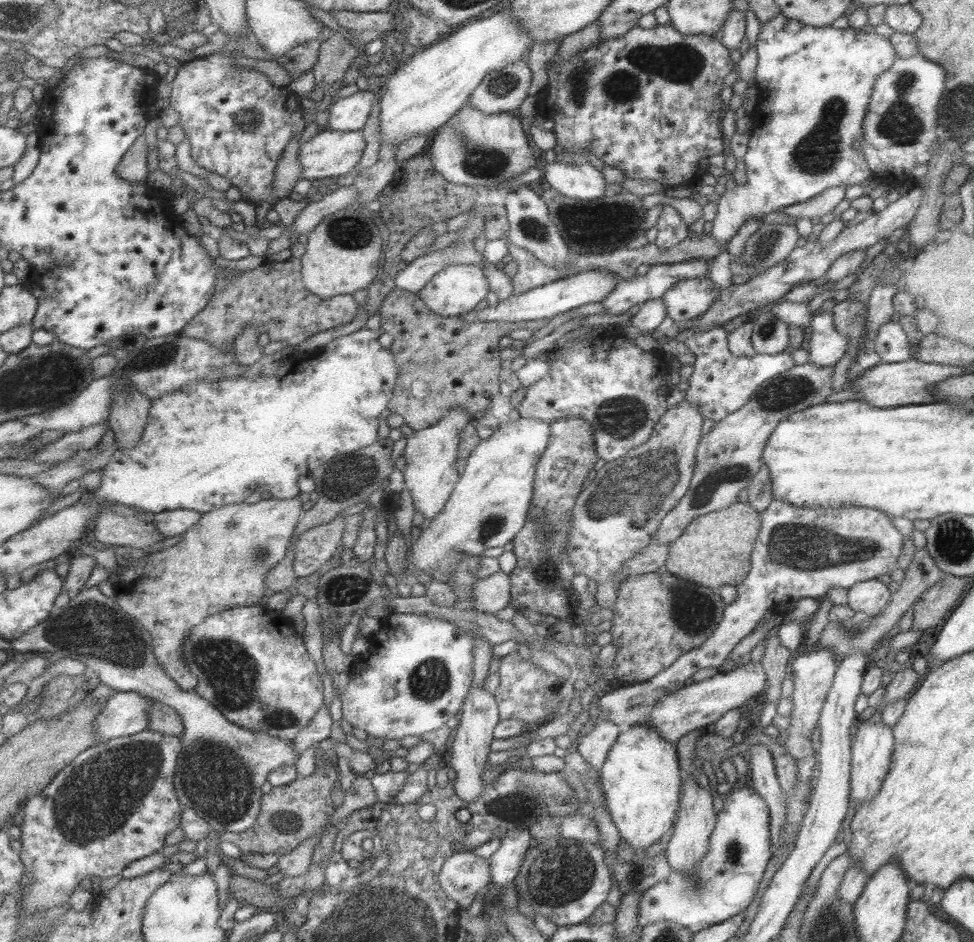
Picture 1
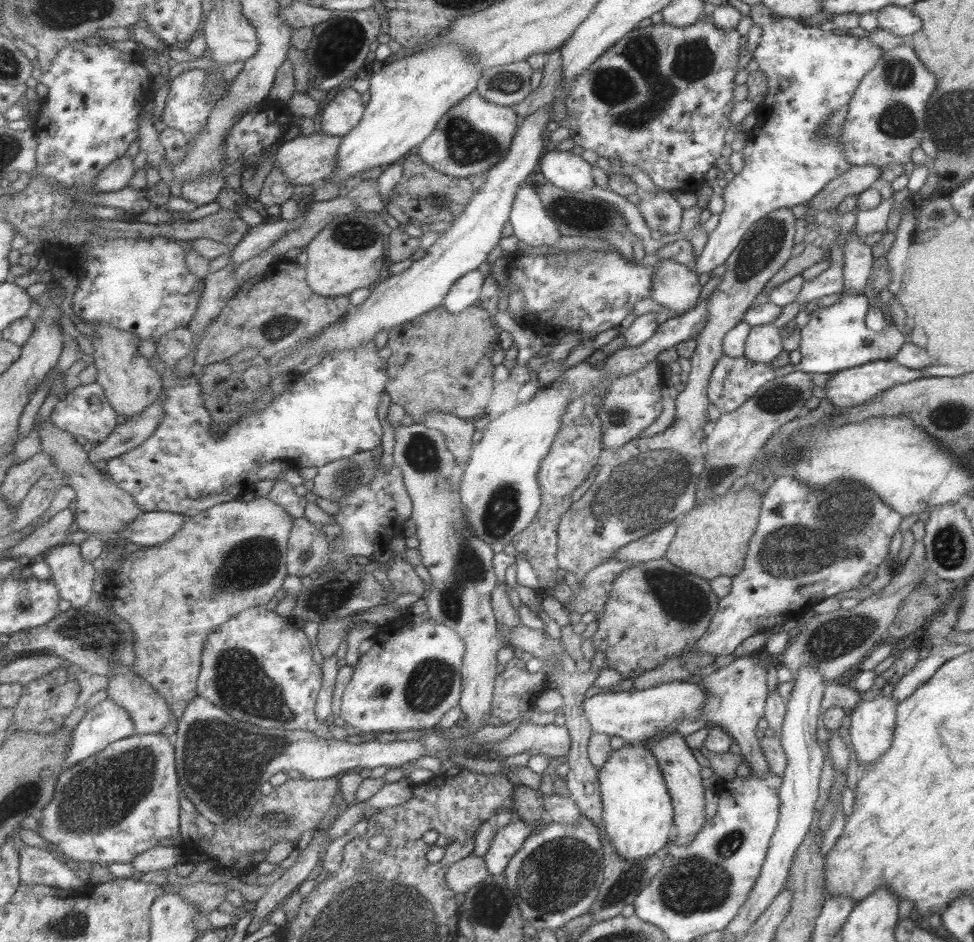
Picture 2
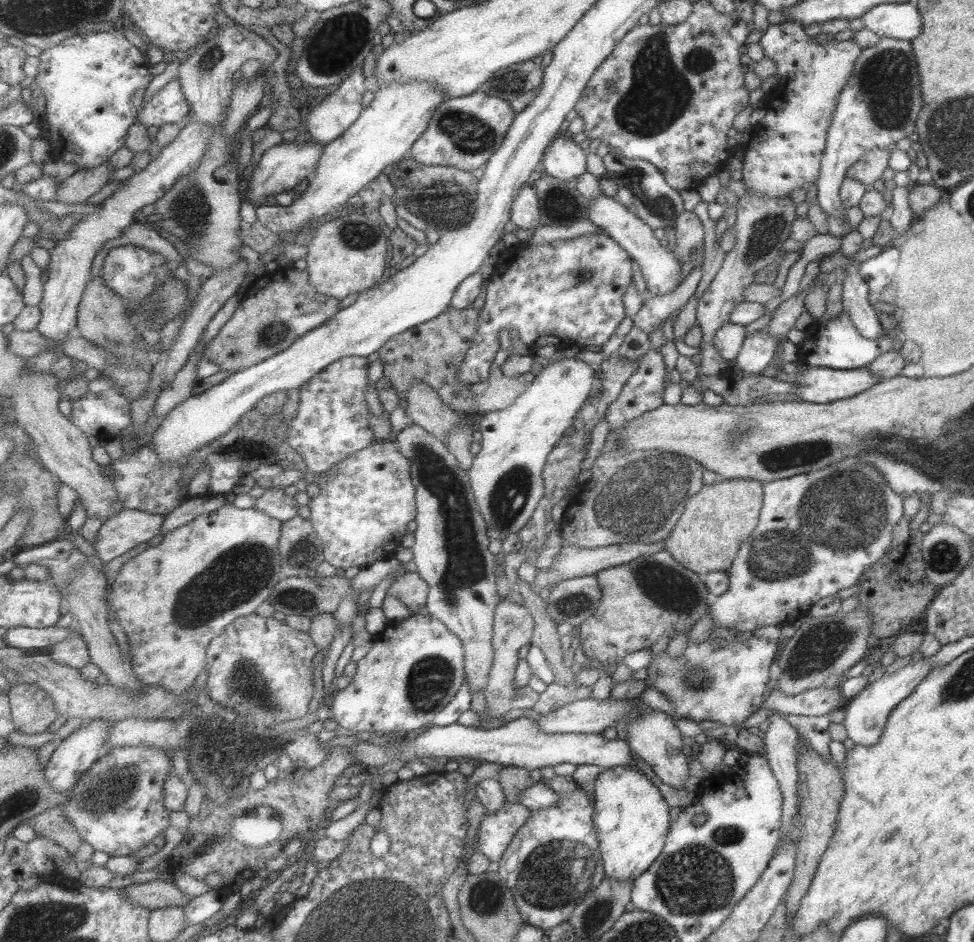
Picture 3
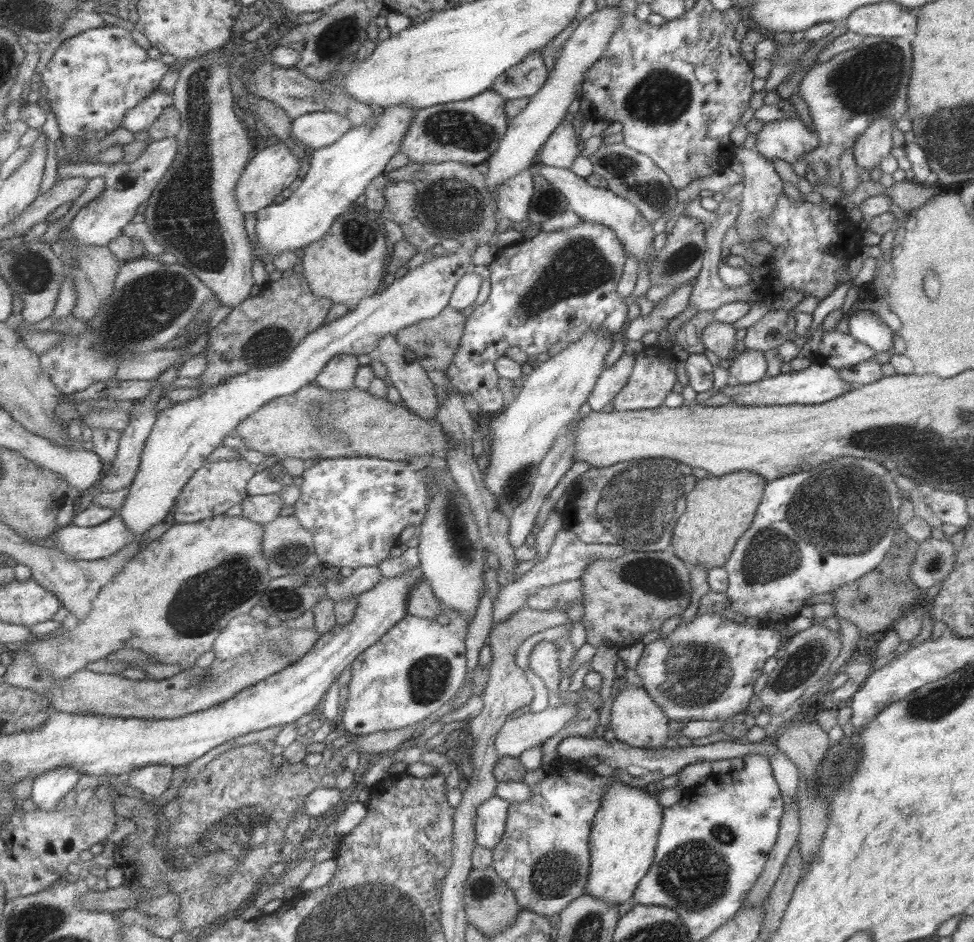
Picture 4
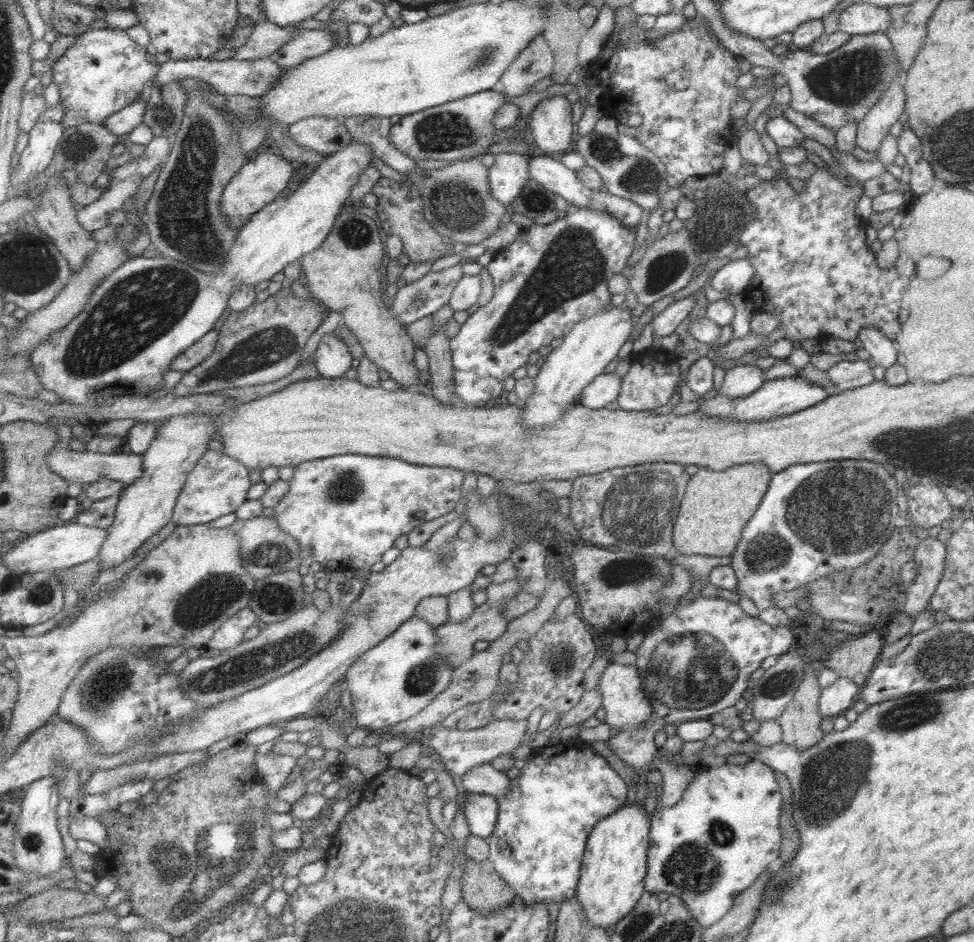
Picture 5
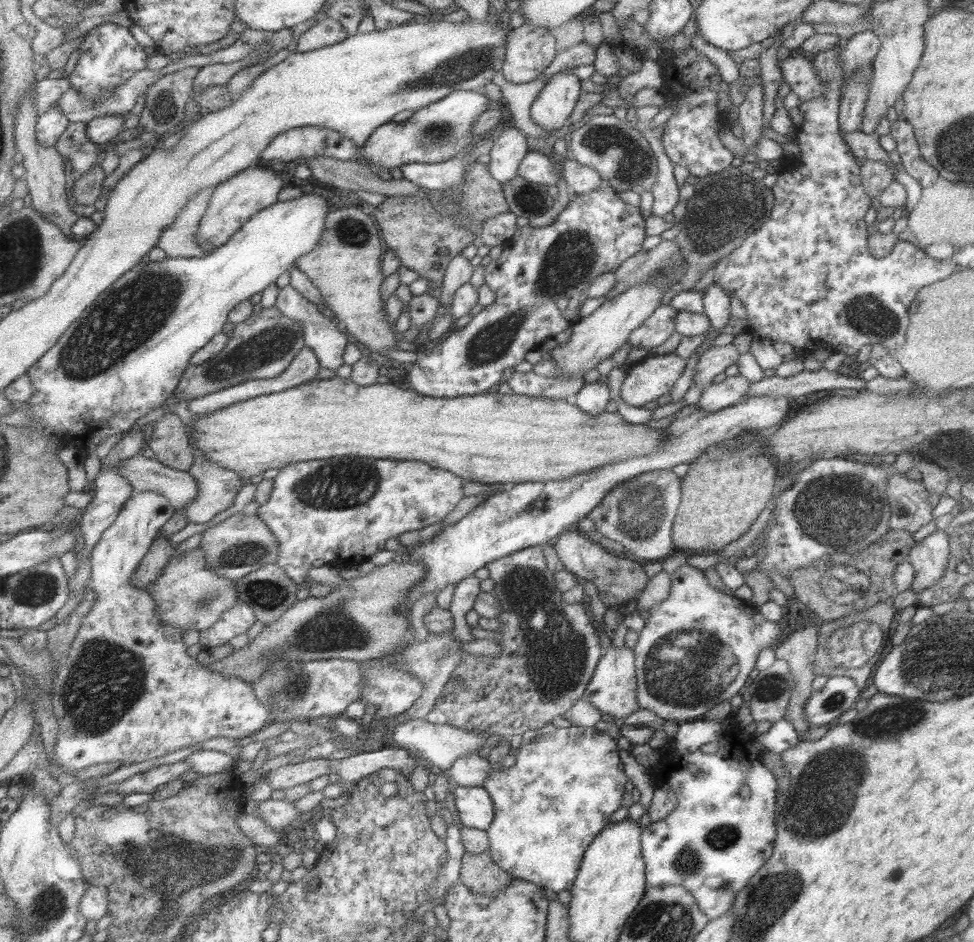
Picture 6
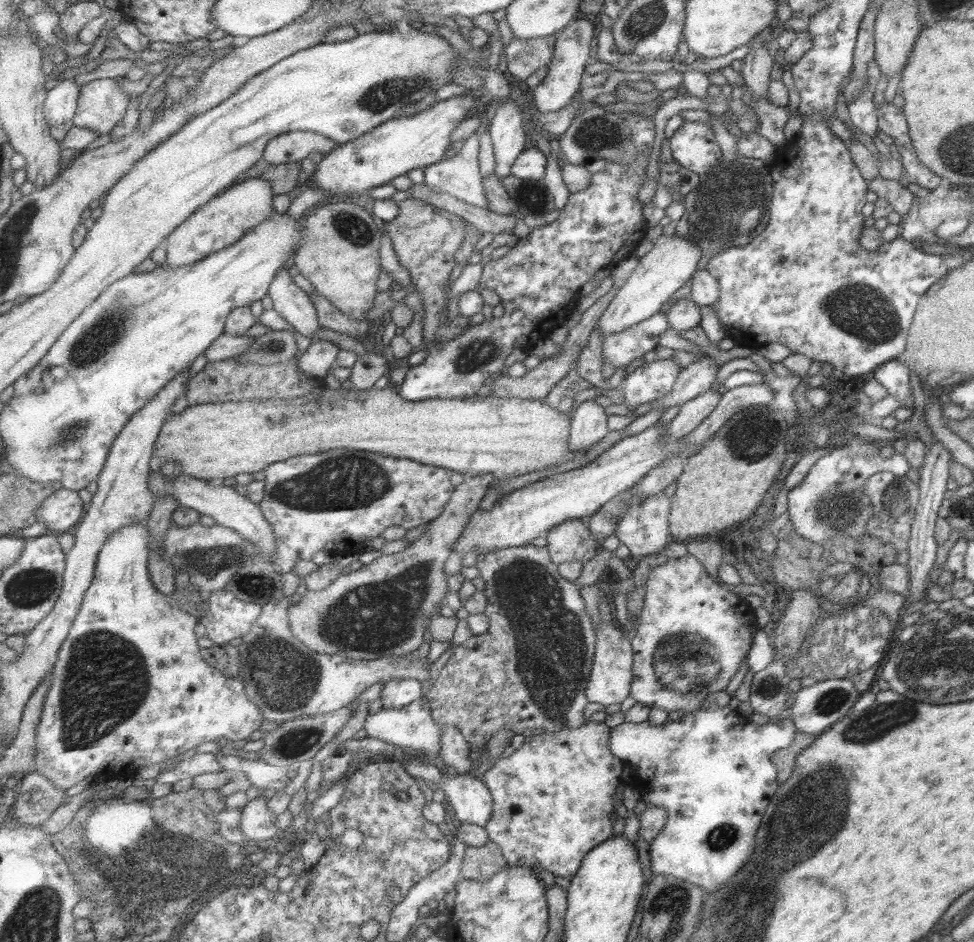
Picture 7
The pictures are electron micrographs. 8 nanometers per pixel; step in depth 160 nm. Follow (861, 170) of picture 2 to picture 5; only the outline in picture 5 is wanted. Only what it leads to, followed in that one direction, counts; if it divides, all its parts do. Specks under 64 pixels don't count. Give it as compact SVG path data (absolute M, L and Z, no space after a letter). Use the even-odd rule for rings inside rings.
M894 78L892 84L883 91L878 103L857 123L854 146L865 152L877 152L881 140L889 134L889 127L897 122L904 111L904 98L902 86L898 84L898 78Z

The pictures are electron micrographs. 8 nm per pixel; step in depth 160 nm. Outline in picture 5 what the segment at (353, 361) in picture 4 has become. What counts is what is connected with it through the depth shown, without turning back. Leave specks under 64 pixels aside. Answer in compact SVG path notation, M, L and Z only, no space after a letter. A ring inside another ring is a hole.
M332 332L320 342L314 364L321 377L343 378L349 372L353 360L355 358L349 346Z

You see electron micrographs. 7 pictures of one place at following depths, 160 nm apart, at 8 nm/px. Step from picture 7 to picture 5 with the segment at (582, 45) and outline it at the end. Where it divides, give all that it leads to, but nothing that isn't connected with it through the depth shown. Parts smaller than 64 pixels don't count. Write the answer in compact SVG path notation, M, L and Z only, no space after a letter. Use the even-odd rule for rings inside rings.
M554 94L539 101L529 114L529 140L536 153L545 156L564 153L569 148L573 122L571 104L565 96Z

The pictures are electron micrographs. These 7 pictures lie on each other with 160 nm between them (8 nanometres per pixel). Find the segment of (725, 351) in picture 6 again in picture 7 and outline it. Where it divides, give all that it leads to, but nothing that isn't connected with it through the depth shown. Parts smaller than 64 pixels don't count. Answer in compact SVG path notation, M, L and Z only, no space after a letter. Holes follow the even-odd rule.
M703 356L687 366L681 367L671 392L651 401L649 403L651 410L681 406L685 402L696 398L715 382L715 376L717 376L719 368L720 366L715 363L715 360L708 356Z

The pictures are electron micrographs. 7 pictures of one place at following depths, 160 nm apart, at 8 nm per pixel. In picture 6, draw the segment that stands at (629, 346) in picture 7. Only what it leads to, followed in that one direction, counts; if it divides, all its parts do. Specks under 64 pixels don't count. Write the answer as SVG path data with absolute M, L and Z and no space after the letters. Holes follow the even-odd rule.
M659 305L647 318L635 327L626 339L632 348L644 347L648 351L665 342L674 331L674 320L678 310L669 305Z

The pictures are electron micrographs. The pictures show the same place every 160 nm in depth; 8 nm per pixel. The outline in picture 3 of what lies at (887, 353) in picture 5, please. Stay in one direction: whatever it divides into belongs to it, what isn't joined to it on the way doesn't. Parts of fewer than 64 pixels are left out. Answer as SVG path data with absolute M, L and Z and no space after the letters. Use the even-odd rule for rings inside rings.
M853 262L851 266L843 268L845 279L842 280L842 310L849 313L853 326L863 338L873 340L882 336L883 329L868 301L867 283L857 272L859 264Z

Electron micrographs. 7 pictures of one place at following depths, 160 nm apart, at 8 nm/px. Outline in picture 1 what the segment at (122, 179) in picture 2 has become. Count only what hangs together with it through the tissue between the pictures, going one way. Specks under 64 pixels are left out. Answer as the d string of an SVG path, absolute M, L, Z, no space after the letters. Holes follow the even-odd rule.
M141 136L132 149L125 154L117 172L121 178L131 184L147 184L149 178L149 142L147 136Z

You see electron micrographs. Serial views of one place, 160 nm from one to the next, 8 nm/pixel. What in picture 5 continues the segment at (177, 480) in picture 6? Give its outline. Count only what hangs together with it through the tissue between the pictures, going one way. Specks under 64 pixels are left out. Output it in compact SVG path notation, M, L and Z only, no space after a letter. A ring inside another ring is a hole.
M65 447L53 449L47 456L53 471L60 474L70 483L79 482L89 486L102 478L112 478L124 482L124 486L132 485L144 473L144 458L141 454L127 453L122 450L110 453L75 451Z

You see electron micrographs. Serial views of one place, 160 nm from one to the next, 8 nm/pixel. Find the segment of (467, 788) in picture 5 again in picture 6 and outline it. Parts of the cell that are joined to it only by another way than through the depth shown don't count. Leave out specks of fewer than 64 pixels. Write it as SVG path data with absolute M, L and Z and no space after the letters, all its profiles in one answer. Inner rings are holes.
M471 753L455 760L447 771L447 777L456 786L483 786L492 773L494 765L477 753Z

